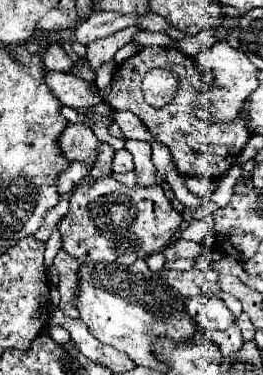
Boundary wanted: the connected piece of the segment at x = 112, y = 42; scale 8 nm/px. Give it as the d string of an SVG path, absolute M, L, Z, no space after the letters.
M128 27L128 29L122 29L118 31L116 35L110 35L106 39L98 39L94 43L88 43L86 45L86 59L90 61L90 65L98 71L98 67L106 61L112 61L114 53L124 47L126 43L132 41L132 35L138 31L138 27Z

